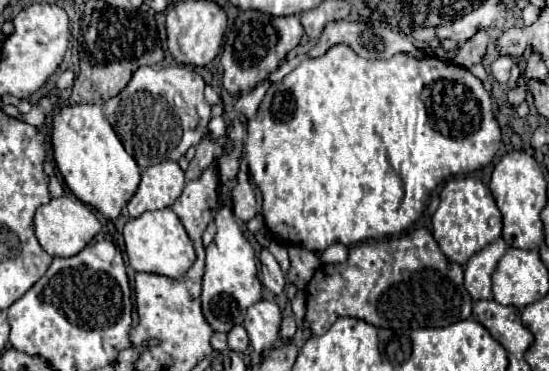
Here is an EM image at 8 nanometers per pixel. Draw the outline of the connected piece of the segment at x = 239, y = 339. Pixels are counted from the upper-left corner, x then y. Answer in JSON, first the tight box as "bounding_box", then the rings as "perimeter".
{"bounding_box":[227,325,249,353],"perimeter":[[[237,325],[235,329],[231,329],[231,331],[227,333],[227,341],[229,341],[229,349],[233,349],[233,351],[237,351],[237,353],[245,353],[247,347],[249,347],[247,331],[245,331],[241,325]]]}

